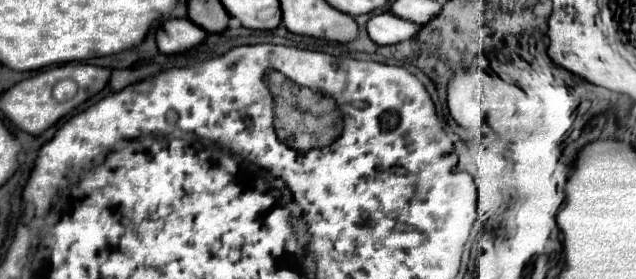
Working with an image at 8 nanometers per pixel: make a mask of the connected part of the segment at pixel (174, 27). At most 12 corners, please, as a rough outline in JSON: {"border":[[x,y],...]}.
{"border":[[166,20],[156,32],[164,54],[180,54],[206,40],[190,20]]}

